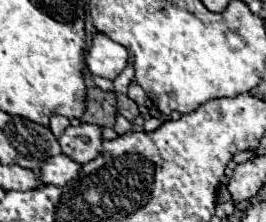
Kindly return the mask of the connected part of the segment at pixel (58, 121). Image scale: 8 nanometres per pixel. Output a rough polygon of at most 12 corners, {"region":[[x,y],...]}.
{"region":[[62,115],[50,117],[50,129],[60,137],[70,121]]}

